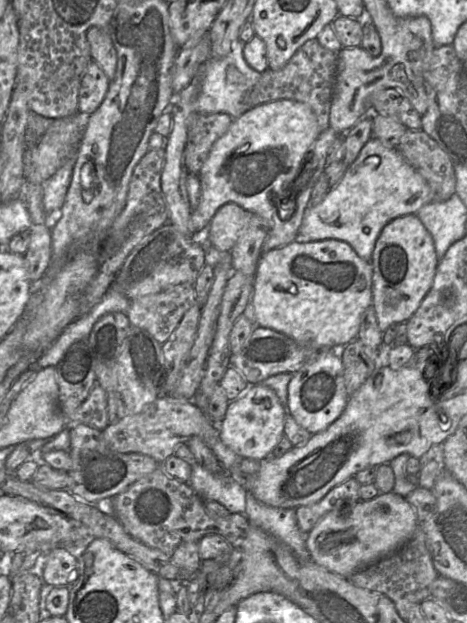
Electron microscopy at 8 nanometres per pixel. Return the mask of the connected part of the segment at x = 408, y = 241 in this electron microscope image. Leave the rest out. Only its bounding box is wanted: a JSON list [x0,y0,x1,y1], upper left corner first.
[371,214,438,332]

